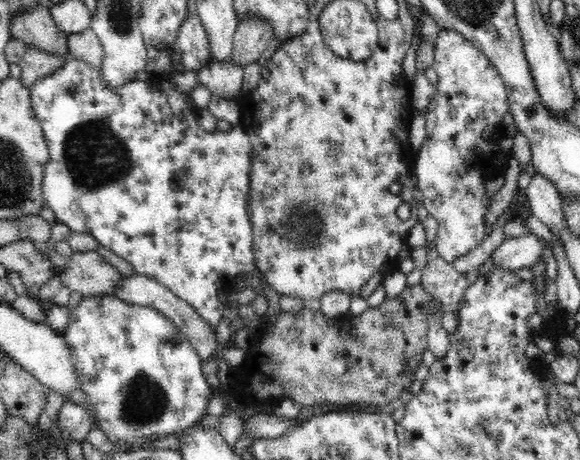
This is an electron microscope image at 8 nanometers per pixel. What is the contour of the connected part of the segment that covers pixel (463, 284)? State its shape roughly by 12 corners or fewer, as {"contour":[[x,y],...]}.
{"contour":[[436,246],[419,284],[443,304],[442,326],[459,323],[467,277]]}

